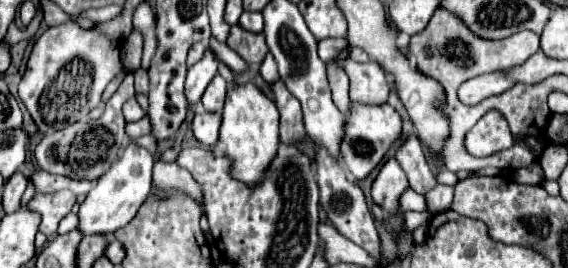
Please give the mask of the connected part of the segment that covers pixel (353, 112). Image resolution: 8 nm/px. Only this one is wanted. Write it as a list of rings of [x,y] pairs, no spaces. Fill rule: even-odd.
[[[352,102],[350,112],[346,116],[346,134],[344,134],[342,146],[340,146],[340,154],[342,154],[342,160],[348,168],[348,172],[356,180],[366,178],[370,174],[370,170],[376,168],[378,162],[384,158],[384,154],[388,152],[392,142],[400,136],[400,132],[402,132],[402,118],[394,108],[390,108],[390,104],[362,106],[358,102]]]

